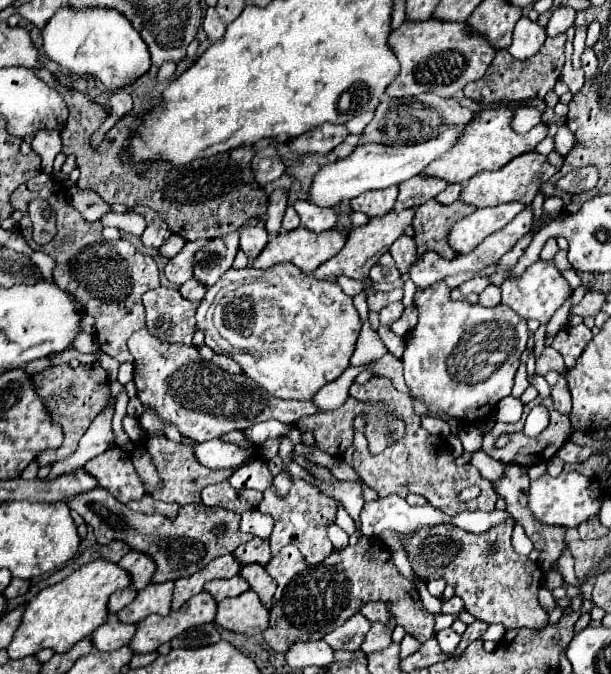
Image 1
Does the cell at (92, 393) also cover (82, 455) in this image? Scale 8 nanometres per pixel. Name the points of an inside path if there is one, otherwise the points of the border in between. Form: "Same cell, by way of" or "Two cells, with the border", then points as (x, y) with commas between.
Two cells, with the border (79, 444), (83, 434), (89, 429), (91, 422), (110, 403), (110, 383)

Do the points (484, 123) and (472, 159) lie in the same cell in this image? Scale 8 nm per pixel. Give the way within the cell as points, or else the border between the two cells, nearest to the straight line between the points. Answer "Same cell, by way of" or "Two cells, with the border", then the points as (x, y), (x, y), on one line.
Same cell, by way of (472, 141)

